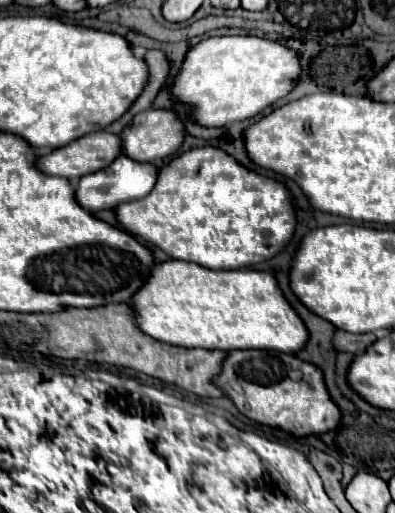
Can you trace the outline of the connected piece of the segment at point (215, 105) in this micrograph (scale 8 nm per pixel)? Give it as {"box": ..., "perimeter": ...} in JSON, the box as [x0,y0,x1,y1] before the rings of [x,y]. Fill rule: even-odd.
{"box":[169,35,299,127],"perimeter":[[[253,35],[209,37],[187,51],[169,93],[173,103],[191,107],[191,117],[197,125],[225,127],[225,123],[255,117],[265,107],[285,97],[299,75],[299,55],[277,41]]]}

